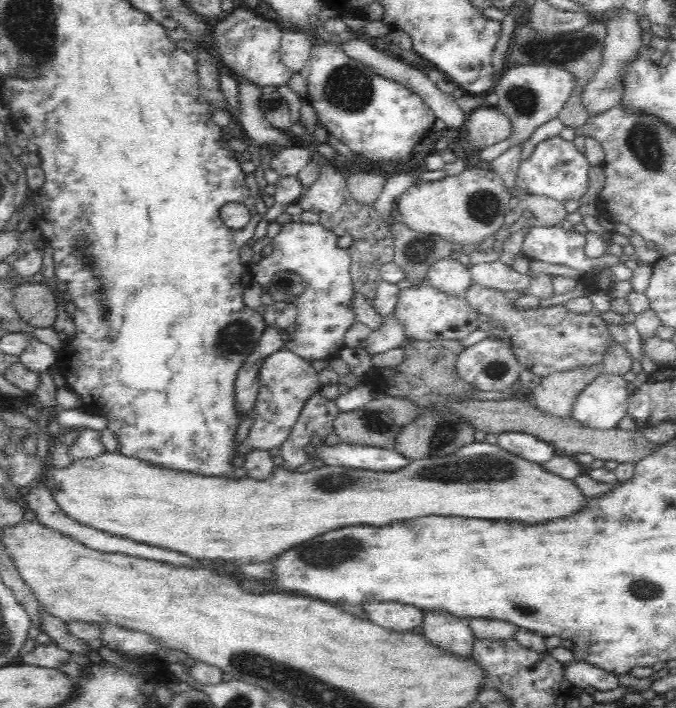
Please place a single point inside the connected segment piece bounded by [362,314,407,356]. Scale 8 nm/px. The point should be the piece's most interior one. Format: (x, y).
(391, 334)

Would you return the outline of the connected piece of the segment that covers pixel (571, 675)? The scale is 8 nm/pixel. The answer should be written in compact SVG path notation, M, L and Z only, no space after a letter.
M583 661L568 662L564 665L564 668L563 676L573 688L584 689L587 686L592 686L592 688L604 692L620 686L615 674L591 666Z

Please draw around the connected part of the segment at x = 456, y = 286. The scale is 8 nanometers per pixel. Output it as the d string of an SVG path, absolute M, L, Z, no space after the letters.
M442 258L434 262L426 274L426 283L448 296L464 297L471 286L469 266L456 259Z

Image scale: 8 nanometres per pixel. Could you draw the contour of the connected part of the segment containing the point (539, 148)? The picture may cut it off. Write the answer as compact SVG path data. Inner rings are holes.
M557 135L536 144L532 154L519 163L515 179L527 195L544 196L558 202L580 201L589 186L590 167L583 151L578 150L572 141Z

